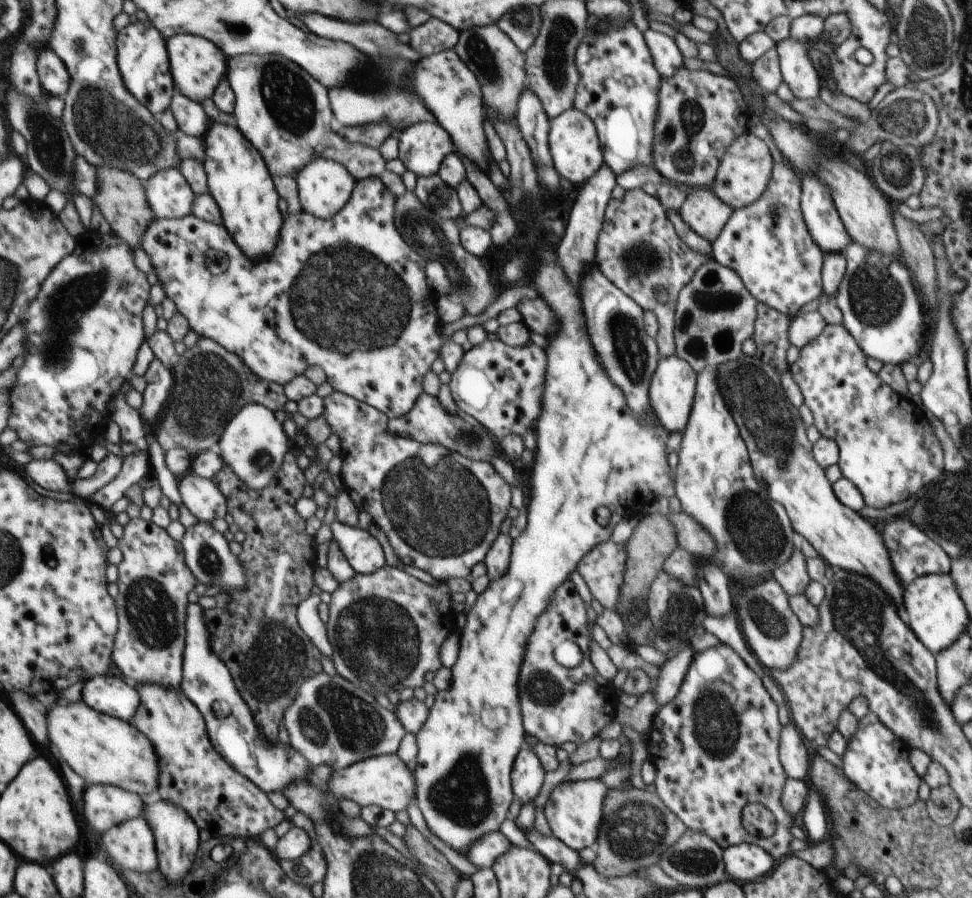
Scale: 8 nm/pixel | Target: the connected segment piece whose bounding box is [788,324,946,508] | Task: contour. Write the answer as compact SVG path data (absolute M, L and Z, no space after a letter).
M827 324L822 334L801 348L800 358L790 364L788 369L800 385L804 402L814 414L814 424L821 436L838 443L837 465L843 476L856 485L866 505L886 508L918 494L934 480L943 478L946 471L942 445L934 435L924 411L870 371L866 366L866 358L860 345L844 325Z

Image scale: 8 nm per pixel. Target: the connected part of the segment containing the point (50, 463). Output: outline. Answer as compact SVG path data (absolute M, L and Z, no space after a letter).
M52 459L32 460L26 464L27 475L42 486L44 490L54 490L54 492L72 492L70 490L73 482L69 479L67 472L62 469L62 465Z

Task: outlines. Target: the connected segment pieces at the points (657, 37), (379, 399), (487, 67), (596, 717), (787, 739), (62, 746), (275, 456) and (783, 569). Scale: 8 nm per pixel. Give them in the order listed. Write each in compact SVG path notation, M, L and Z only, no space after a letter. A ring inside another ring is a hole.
M650 28L643 33L643 37L650 49L654 66L662 77L669 79L684 67L683 54L674 39Z
M368 177L355 182L351 197L342 207L342 210L339 210L332 218L319 219L302 210L292 215L285 214L281 238L277 242L277 247L271 255L260 261L249 259L238 248L233 236L230 236L223 224L205 221L194 214L184 218L154 220L149 230L145 232L141 246L150 256L157 272L158 281L161 282L166 292L166 297L174 300L177 312L188 319L191 331L198 334L199 338L215 340L226 350L237 354L256 376L270 382L280 383L283 386L298 375L302 375L309 366L319 366L324 369L327 382L331 384L334 391L340 391L360 402L373 406L389 419L397 419L406 416L406 413L414 408L418 397L424 393L422 380L439 357L446 338L439 331L442 321L436 312L436 296L428 288L425 277L427 261L422 260L419 253L408 245L406 238L397 229L394 220L395 198L379 177Z
M497 24L461 30L454 51L474 72L474 76L478 76L485 106L491 109L499 120L514 121L520 95L528 84L523 52Z
M570 578L566 579L553 592L546 610L535 620L534 632L530 633L526 644L526 656L522 660L522 670L518 676L518 690L520 690L520 704L522 704L523 725L528 735L536 736L547 747L557 749L564 742L575 742L577 745L592 740L600 734L604 726L617 718L618 696L613 683L604 679L590 661L591 630L586 618L586 603L574 587ZM566 640L575 642L582 651L582 660L574 668L566 668L556 662L554 648Z
M783 726L779 740L779 757L788 777L806 780L812 760L808 757L808 748L796 726Z
M84 701L55 702L47 715L47 725L49 726L49 742L56 744L60 760L64 760L78 776L82 776L88 786L112 784L112 786L138 793L143 799L158 796L161 770L161 766L158 766L159 756L156 756L151 740L129 721L98 712L97 709L90 708Z
M258 403L243 406L222 433L216 449L239 479L252 491L261 491L274 478L274 473L283 464L288 452L288 435L282 417Z
M796 544L792 556L772 571L773 577L782 585L787 596L802 594L811 578L807 571L807 558Z

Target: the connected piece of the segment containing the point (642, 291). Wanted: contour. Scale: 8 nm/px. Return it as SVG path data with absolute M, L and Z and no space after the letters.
M642 187L629 190L624 192L624 197L622 200L610 199L607 209L605 210L605 222L603 223L602 230L599 234L599 239L597 242L597 262L595 263L597 268L600 269L606 278L609 278L618 288L622 289L622 292L625 292L636 304L639 304L642 308L642 311L652 311L657 316L659 320L659 334L655 337L655 341L659 346L659 356L662 359L666 357L676 356L676 343L674 340L674 329L675 329L675 306L677 305L677 300L682 288L686 286L686 283L689 283L694 276L694 273L702 266L706 261L710 260L710 257L705 257L699 252L694 252L694 249L691 249L682 239L678 236L674 225L670 220L668 220L667 214L664 207L660 201L652 195L648 195Z

